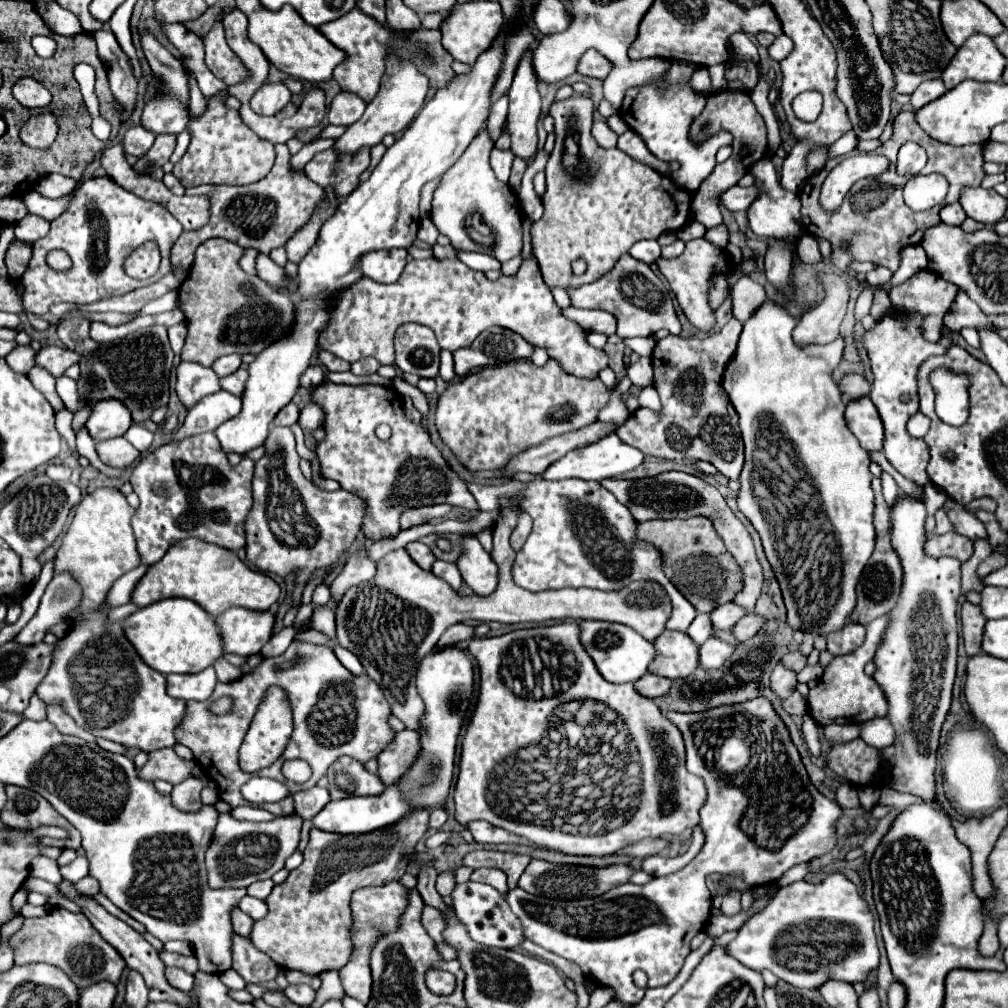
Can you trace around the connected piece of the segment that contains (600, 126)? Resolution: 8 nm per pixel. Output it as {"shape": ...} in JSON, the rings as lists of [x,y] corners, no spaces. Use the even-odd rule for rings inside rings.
{"shape":[[[604,120],[594,121],[591,132],[602,148],[609,149],[616,147],[618,135],[608,127]]]}

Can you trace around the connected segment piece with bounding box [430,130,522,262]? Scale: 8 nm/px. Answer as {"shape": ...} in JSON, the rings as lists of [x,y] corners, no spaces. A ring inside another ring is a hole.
{"shape":[[[482,130],[472,144],[466,148],[466,152],[458,158],[458,162],[442,176],[438,188],[434,190],[432,200],[432,212],[430,218],[436,224],[438,232],[448,236],[452,240],[452,246],[456,250],[472,250],[472,252],[484,252],[498,262],[508,262],[510,258],[518,256],[522,250],[522,208],[518,204],[516,192],[496,180],[492,168],[490,168],[490,150],[492,142],[488,138],[488,130]],[[472,214],[480,214],[484,224],[492,230],[494,244],[492,246],[480,246],[476,244],[468,232],[466,232],[466,218]]]}

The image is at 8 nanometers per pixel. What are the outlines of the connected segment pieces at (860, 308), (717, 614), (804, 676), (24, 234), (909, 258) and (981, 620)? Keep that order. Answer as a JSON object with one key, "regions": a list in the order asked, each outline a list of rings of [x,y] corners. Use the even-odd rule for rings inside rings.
{"regions":[[[[870,286],[870,288],[866,288],[866,290],[862,290],[862,294],[858,296],[858,302],[856,302],[856,320],[858,320],[858,322],[860,322],[860,318],[862,318],[864,314],[868,314],[868,312],[870,312],[872,296],[874,296],[872,286]]],[[[730,602],[730,604],[724,604],[722,608],[714,610],[714,612],[710,614],[710,620],[712,620],[712,626],[714,626],[716,630],[732,630],[734,624],[736,624],[740,618],[744,618],[746,614],[748,614],[748,612],[746,612],[744,608],[740,608],[738,604]]],[[[819,662],[815,666],[806,665],[804,669],[797,674],[798,683],[808,683],[811,680],[820,679],[823,675],[823,669]]],[[[27,214],[22,220],[14,226],[14,234],[16,238],[34,244],[36,240],[44,238],[50,230],[50,222],[44,218],[32,214]]],[[[920,244],[916,246],[908,246],[904,252],[902,252],[902,264],[898,268],[898,272],[892,274],[892,282],[886,282],[882,286],[876,286],[876,288],[882,288],[886,292],[890,292],[890,288],[894,284],[902,284],[904,280],[908,280],[912,274],[916,274],[918,270],[924,270],[928,266],[928,256],[924,252],[924,248]]],[[[964,602],[962,610],[960,610],[960,618],[962,618],[962,636],[964,636],[966,652],[968,652],[968,656],[976,656],[982,650],[980,644],[982,644],[986,616],[982,614],[980,606]]]]}

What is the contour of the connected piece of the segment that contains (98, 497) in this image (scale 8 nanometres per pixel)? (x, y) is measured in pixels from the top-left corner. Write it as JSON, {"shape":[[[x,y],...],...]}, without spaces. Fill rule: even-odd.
{"shape":[[[98,488],[84,496],[76,506],[74,520],[62,540],[62,546],[54,556],[54,574],[70,574],[82,588],[82,600],[78,604],[78,612],[82,618],[66,632],[64,638],[54,644],[52,666],[46,678],[36,688],[36,694],[46,704],[60,704],[76,720],[78,726],[90,730],[94,736],[102,736],[116,744],[132,746],[144,752],[154,752],[160,748],[172,748],[176,744],[174,730],[180,726],[186,714],[186,700],[168,696],[166,678],[160,672],[152,670],[148,664],[144,664],[136,648],[126,638],[120,622],[108,622],[108,590],[122,574],[140,566],[140,554],[136,548],[134,532],[130,528],[132,514],[134,508],[126,502],[126,496],[118,488]],[[78,692],[88,692],[88,696],[78,700]]]}

